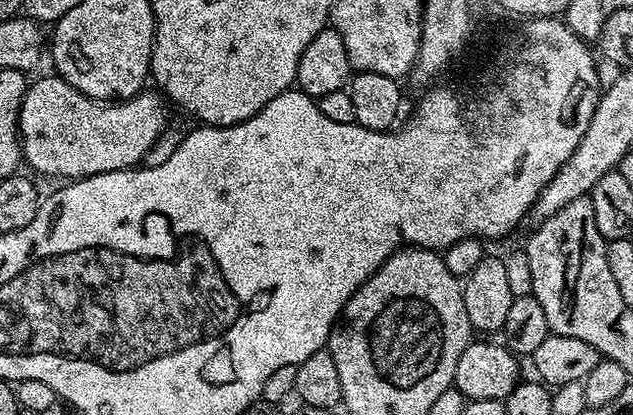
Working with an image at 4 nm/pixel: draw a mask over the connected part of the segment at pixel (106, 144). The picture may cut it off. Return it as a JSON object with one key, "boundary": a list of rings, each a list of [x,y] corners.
{"boundary":[[[49,73],[45,79],[40,79],[37,83],[29,82],[24,92],[24,100],[20,106],[20,146],[22,148],[22,159],[25,164],[28,163],[40,175],[61,175],[61,180],[75,181],[78,179],[85,179],[91,175],[98,173],[110,173],[111,171],[127,171],[138,164],[141,164],[148,152],[152,150],[153,145],[160,140],[161,135],[165,134],[166,127],[164,122],[167,121],[168,115],[164,112],[165,100],[161,98],[155,90],[145,89],[138,95],[132,96],[131,99],[121,99],[119,101],[101,101],[98,99],[91,99],[82,94],[78,89],[74,89],[74,85],[70,85],[65,79],[61,79],[55,73]]]}

